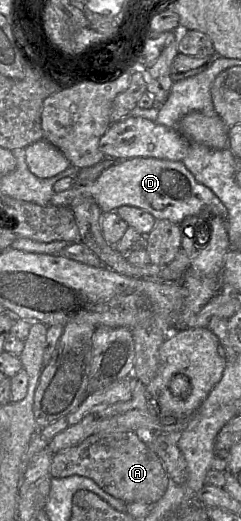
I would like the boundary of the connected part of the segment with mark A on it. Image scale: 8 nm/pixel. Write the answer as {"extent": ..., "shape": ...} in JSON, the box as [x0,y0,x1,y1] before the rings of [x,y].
{"extent":[52,431,169,504],"shape":[[[135,431],[92,435],[53,455],[52,478],[80,475],[94,480],[105,492],[124,502],[153,504],[164,494],[169,477],[159,458]]]}

